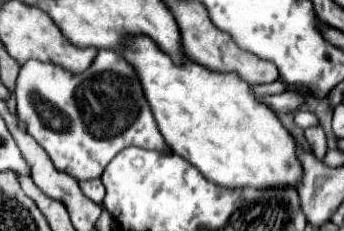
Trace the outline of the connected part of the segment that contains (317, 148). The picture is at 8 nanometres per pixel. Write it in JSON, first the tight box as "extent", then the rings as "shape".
{"extent":[305,125,327,159],"shape":[[[315,125],[315,127],[311,127],[311,129],[305,129],[305,139],[309,141],[315,157],[317,157],[317,159],[323,159],[325,151],[327,151],[327,141],[325,141],[323,125]]]}

